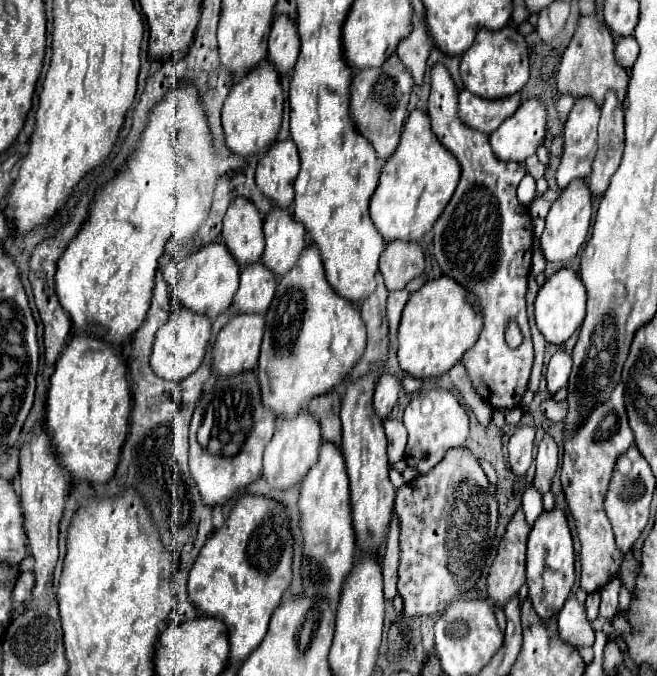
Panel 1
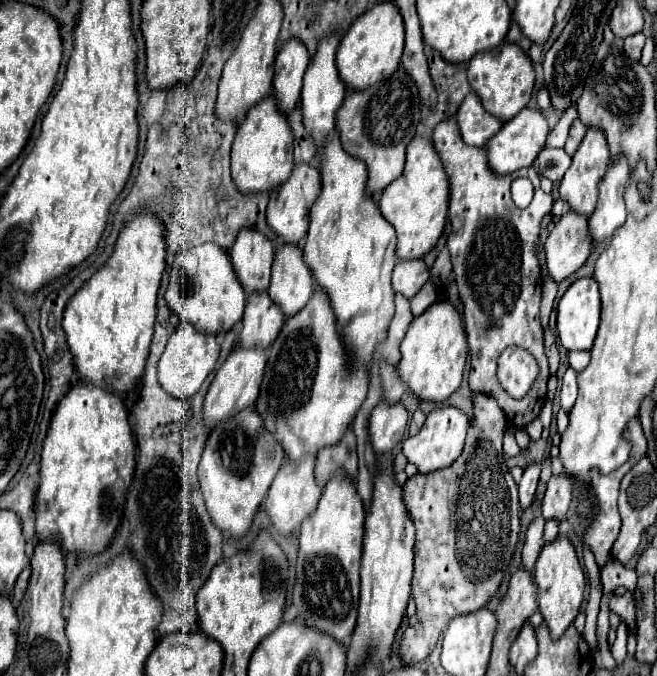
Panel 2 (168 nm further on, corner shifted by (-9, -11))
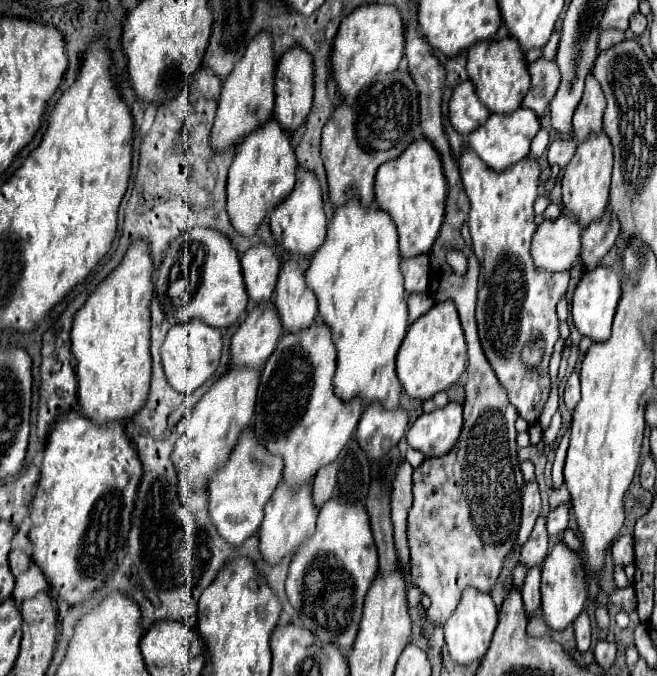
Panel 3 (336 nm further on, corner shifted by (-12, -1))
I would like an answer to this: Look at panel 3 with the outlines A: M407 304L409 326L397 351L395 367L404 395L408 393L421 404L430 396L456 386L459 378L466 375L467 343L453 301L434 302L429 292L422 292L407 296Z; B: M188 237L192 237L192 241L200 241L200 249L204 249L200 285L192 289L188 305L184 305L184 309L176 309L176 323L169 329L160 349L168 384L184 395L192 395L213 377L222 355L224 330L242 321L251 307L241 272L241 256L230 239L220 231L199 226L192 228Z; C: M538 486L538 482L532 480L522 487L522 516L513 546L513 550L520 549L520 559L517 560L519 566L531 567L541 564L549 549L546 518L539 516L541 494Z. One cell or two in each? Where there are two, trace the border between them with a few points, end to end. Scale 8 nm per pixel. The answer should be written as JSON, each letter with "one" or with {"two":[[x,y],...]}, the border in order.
{"A":{"two":[[434,302],[427,311],[409,324]]},"B":{"two":[[176,322],[188,322],[198,318],[206,324],[220,328],[223,331]]},"C":{"two":[[539,516],[533,524],[529,537],[521,545],[520,549]]}}

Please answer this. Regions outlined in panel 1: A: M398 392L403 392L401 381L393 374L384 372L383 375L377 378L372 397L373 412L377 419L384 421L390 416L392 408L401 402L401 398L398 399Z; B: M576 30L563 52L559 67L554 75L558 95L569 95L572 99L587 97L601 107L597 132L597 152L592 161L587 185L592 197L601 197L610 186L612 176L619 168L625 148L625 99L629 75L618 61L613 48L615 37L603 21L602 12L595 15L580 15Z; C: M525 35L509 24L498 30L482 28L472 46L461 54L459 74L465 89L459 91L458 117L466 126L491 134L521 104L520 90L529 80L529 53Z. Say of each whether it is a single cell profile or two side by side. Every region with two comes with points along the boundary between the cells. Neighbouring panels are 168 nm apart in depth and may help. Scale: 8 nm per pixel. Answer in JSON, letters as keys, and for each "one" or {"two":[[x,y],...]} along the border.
{"A":"one","B":{"two":[[624,105],[620,104],[615,94],[610,91],[605,96],[602,106]]},"C":{"two":[[464,89],[488,99],[506,97],[518,93]]}}

